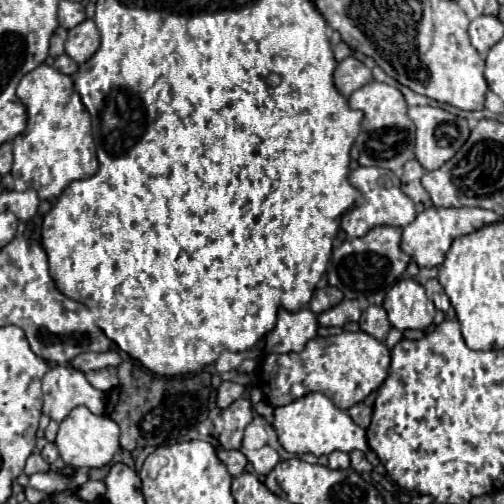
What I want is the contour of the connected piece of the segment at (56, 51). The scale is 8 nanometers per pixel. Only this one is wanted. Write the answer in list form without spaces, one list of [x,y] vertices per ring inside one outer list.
[[[60,26],[60,28],[56,28],[56,32],[52,34],[52,40],[50,40],[50,54],[52,54],[52,56],[64,54],[64,42],[66,42],[66,30]]]

